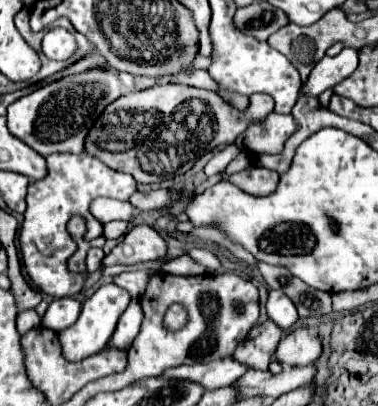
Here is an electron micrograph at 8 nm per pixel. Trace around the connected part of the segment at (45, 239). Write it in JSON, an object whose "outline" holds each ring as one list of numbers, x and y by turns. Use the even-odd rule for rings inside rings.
{"outline":[[51,154,47,156,49,174,43,180,37,180,29,186,27,192,27,210,25,220,19,230,19,246,21,246,21,258,25,264,25,270,31,278,31,282,41,288,41,292,63,298,63,296,75,296,81,292,85,280,77,280,73,272,67,270,67,260,75,254,77,244,67,232,67,222,73,214,79,214,87,222,85,240,93,240,103,234,101,222,97,222,91,212,89,204,97,196,117,198,117,200,129,200,129,196,137,190,137,182,123,172,117,172,109,166,105,166,101,160,91,158,87,154],[43,250,51,250,51,256,43,256]]}

